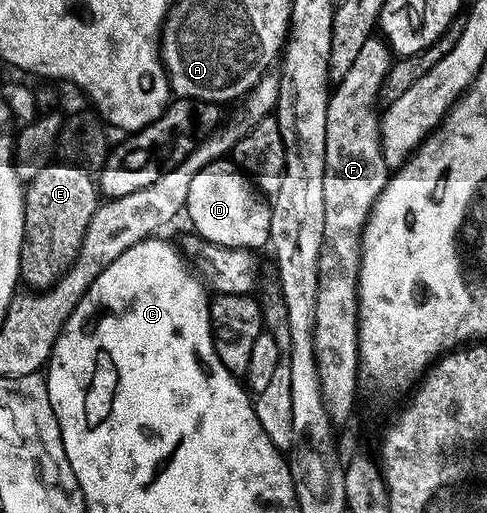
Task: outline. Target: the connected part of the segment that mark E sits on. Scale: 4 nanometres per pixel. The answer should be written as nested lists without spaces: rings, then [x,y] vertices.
[[[53,161],[46,169],[42,169],[42,173],[38,173],[38,177],[27,180],[20,269],[36,269],[36,273],[28,273],[26,277],[36,275],[58,282],[78,257],[80,246],[86,237],[86,229],[97,206],[98,183],[87,167],[78,167],[67,161]]]

